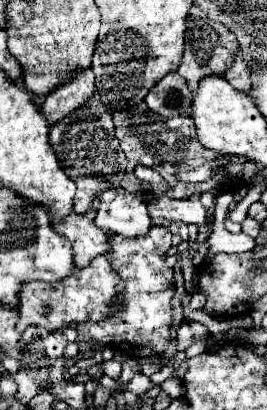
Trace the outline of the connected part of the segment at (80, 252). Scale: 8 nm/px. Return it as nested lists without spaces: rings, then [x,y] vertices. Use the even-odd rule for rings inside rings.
[[[71,212],[69,216],[57,218],[51,224],[59,234],[69,238],[75,254],[75,266],[87,266],[95,256],[109,252],[109,244],[107,244],[109,236],[105,230],[93,224],[91,216],[93,212],[87,214]]]

